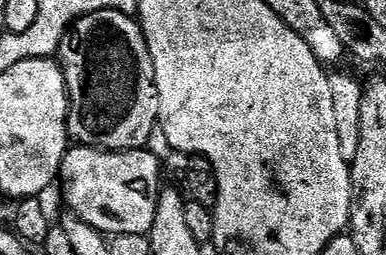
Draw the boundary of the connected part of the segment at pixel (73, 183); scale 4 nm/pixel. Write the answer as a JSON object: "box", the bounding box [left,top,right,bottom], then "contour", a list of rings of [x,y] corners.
{"box":[59,145,162,237],"contour":[[[76,145],[64,157],[59,182],[64,182],[67,210],[86,225],[94,225],[105,237],[124,234],[147,236],[154,225],[155,209],[162,190],[160,159],[152,149],[101,151]]]}

